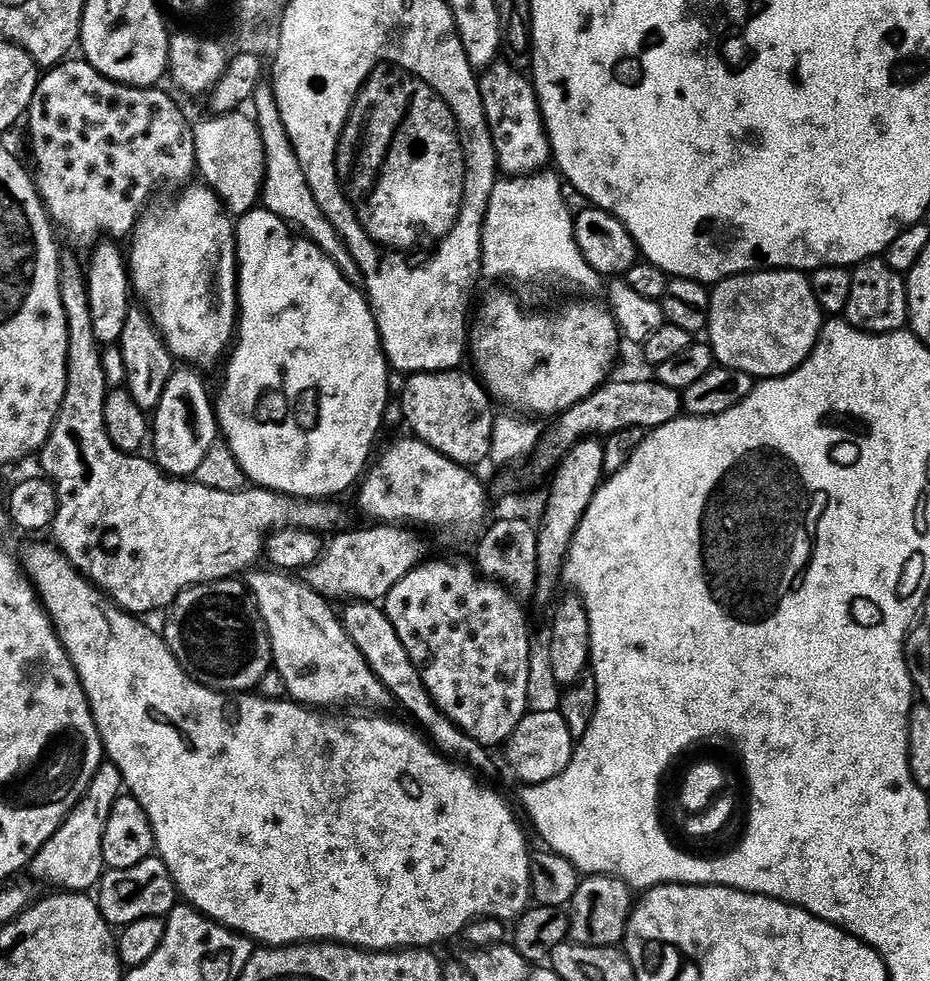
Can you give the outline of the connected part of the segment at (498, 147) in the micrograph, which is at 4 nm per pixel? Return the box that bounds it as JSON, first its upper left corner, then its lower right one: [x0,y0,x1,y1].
[479,62,553,177]

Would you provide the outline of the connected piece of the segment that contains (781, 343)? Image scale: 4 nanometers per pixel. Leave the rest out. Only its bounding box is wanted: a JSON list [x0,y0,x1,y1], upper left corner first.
[706,270,825,378]

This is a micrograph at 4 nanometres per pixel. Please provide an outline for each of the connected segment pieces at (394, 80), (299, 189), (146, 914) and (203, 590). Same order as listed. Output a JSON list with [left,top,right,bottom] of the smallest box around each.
[[350,64,420,198],[246,83,363,287],[98,858,178,926],[162,579,273,694]]

